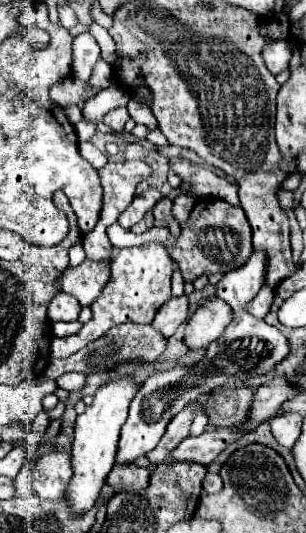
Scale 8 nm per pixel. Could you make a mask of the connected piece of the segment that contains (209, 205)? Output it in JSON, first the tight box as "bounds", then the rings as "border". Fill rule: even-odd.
{"bounds":[108,199,252,281],"border":[[[200,199],[190,217],[182,223],[182,235],[174,239],[166,229],[150,227],[148,231],[136,235],[132,231],[122,229],[118,223],[110,225],[108,229],[110,243],[114,247],[132,247],[132,245],[144,245],[148,241],[160,241],[170,257],[178,261],[182,269],[184,281],[194,281],[200,275],[212,275],[212,273],[228,273],[230,269],[238,269],[246,265],[252,253],[252,229],[248,225],[248,219],[244,215],[244,209],[240,205],[230,205],[222,199]]]}

